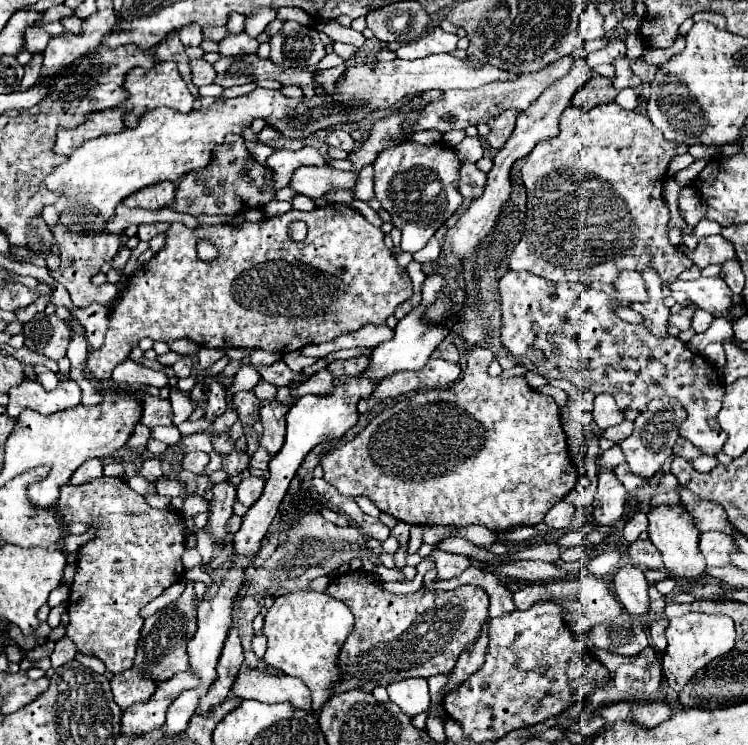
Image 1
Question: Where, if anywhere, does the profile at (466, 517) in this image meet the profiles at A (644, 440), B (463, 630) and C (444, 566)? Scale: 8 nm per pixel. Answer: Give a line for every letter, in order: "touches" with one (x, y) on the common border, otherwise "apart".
A: apart
B: apart
C: apart

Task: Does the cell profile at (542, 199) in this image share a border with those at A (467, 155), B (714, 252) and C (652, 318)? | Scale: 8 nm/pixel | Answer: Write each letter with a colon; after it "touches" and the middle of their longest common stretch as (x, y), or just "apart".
A: apart
B: touches (687, 255)
C: touches (655, 271)

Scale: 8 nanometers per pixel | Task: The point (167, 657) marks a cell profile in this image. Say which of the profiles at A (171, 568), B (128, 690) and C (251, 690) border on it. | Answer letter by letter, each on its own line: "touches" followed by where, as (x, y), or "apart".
A: touches (137, 642)
B: touches (144, 675)
C: apart

